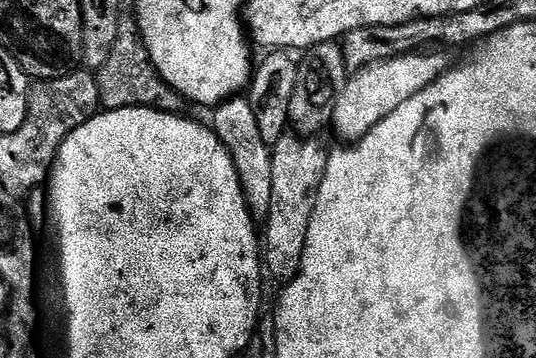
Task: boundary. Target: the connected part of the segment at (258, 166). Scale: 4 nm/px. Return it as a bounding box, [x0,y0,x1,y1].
[211,95,273,215]

